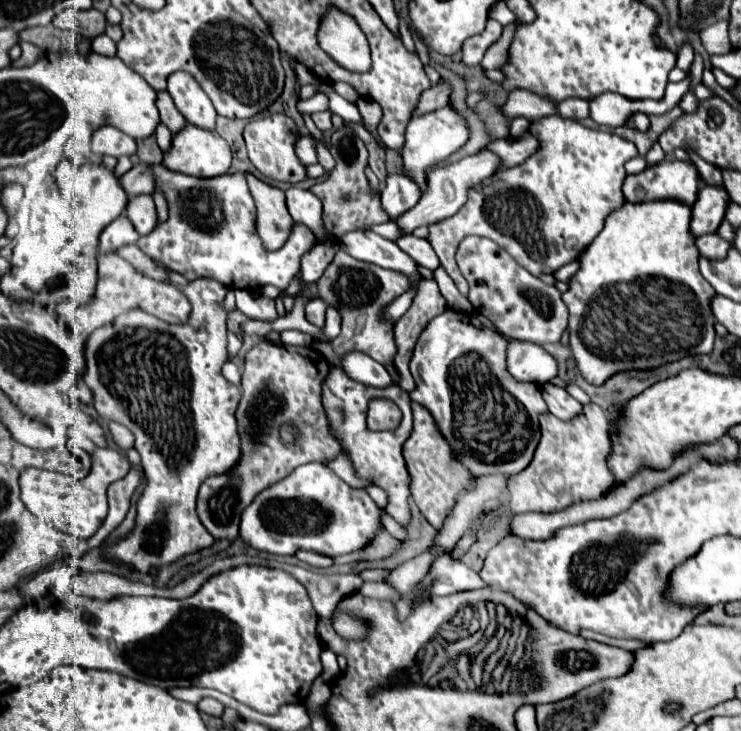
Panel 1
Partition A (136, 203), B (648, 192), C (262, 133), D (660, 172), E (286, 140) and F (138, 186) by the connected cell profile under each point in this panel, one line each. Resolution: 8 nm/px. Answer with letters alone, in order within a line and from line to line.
A
B D
C E
F

